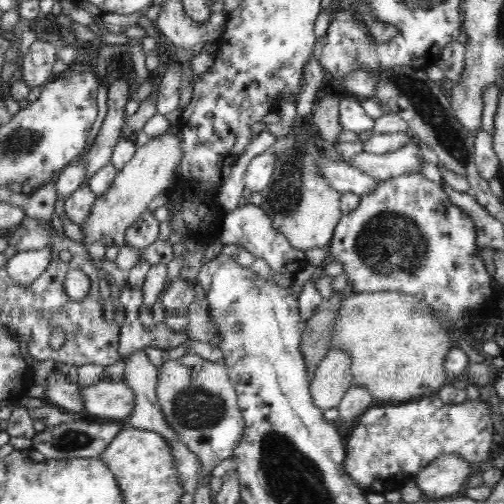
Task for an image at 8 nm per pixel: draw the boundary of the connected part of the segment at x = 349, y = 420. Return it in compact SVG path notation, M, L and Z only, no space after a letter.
M352 385L346 394L342 397L340 404L337 406L339 418L336 421L338 427L344 425L345 428L353 428L358 422L359 416L366 412L368 407L376 404L370 391L362 385Z

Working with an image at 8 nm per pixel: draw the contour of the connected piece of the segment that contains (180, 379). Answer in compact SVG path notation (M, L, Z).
M192 353L166 361L158 368L156 396L166 423L176 432L177 440L196 455L205 476L222 460L233 456L246 424L224 362L212 362Z

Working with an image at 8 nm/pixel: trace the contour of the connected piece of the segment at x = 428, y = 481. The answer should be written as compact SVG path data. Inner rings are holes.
M450 453L429 462L415 476L415 481L425 499L437 500L458 492L472 473L470 464L462 455Z

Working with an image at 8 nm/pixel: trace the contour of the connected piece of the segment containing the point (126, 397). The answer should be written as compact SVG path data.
M122 380L119 382L98 381L96 384L80 387L83 407L92 415L103 417L106 421L126 422L134 406L134 393L132 389Z

